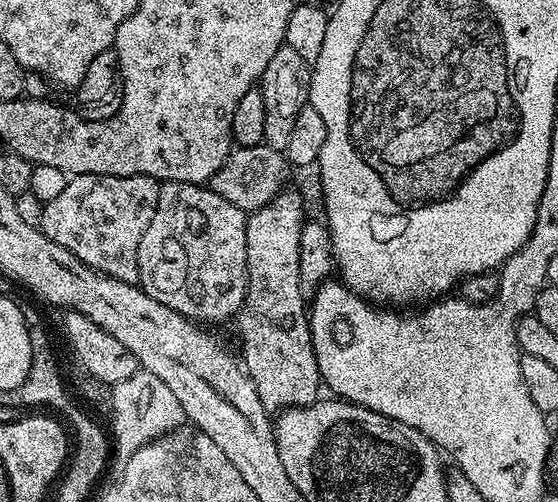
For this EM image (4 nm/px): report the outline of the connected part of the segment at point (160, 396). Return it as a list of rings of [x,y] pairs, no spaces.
[[[137,369],[134,376],[115,383],[112,386],[112,430],[110,438],[114,443],[114,458],[117,463],[123,464],[146,444],[150,444],[161,434],[175,430],[185,425],[186,419],[182,412],[182,404],[178,404],[174,392],[158,380],[158,376],[147,374],[145,370]]]

